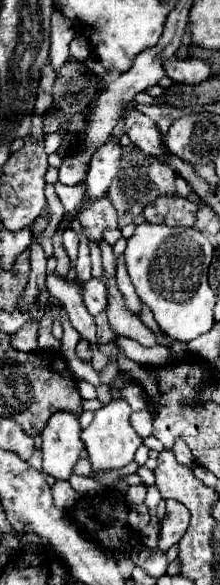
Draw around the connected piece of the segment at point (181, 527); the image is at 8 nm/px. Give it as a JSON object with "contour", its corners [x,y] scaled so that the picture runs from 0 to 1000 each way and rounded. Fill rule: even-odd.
{"contour":[[[764,853],[755,856],[755,884],[736,887],[736,901],[727,901],[727,928],[718,928],[718,942],[755,945],[782,932],[800,932],[827,915],[855,904],[855,891],[864,891],[864,874],[845,874],[845,867],[827,867],[827,860]]]}

